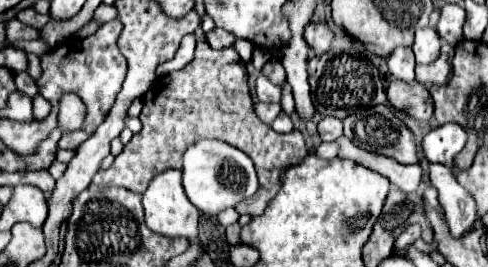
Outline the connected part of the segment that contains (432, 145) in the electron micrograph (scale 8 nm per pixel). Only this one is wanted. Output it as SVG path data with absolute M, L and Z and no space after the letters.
M443 124L431 130L423 138L421 150L429 162L437 162L447 168L453 168L453 156L461 152L465 142L467 142L467 132L463 130L463 126Z

